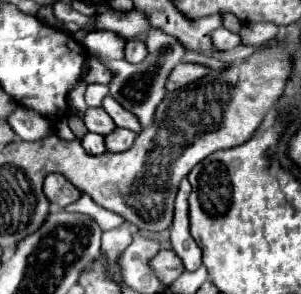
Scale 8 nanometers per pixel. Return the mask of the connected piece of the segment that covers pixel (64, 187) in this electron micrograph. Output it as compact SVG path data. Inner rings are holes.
M49 174L45 178L43 190L47 194L47 198L55 204L55 206L67 206L71 202L77 202L81 198L81 192L69 182L65 180L61 174Z

